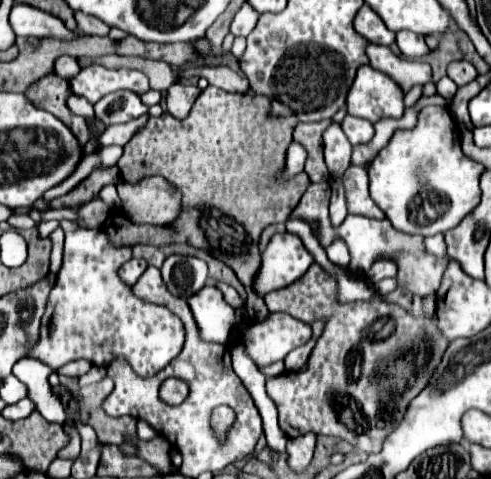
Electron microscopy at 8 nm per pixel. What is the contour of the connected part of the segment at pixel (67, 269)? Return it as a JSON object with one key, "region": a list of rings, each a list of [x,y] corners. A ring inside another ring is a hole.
{"region":[[[60,220],[60,228],[66,234],[64,260],[62,260],[62,268],[56,278],[56,284],[50,292],[46,314],[42,318],[40,340],[30,350],[30,356],[42,360],[44,364],[52,368],[60,368],[78,358],[84,358],[96,366],[106,366],[114,356],[124,356],[128,364],[132,366],[132,370],[140,376],[152,376],[160,372],[162,368],[166,368],[182,350],[184,326],[180,324],[180,318],[174,316],[164,306],[146,304],[144,300],[136,298],[130,286],[126,286],[118,278],[118,268],[126,260],[132,258],[132,248],[130,246],[116,248],[102,230],[84,228],[70,220]]]}

